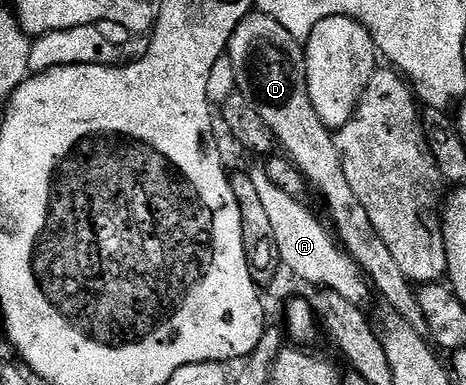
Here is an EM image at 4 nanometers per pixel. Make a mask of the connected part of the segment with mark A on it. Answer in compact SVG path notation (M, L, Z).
M263 167L251 169L254 180L254 190L258 190L258 199L266 209L266 218L274 229L274 242L278 242L278 254L281 265L288 268L300 280L308 284L320 284L321 289L336 294L342 294L346 302L354 302L361 306L367 305L369 285L359 268L352 261L352 257L340 246L333 233L320 222L311 212L311 207L302 202L294 202L293 198L284 194L268 175Z

